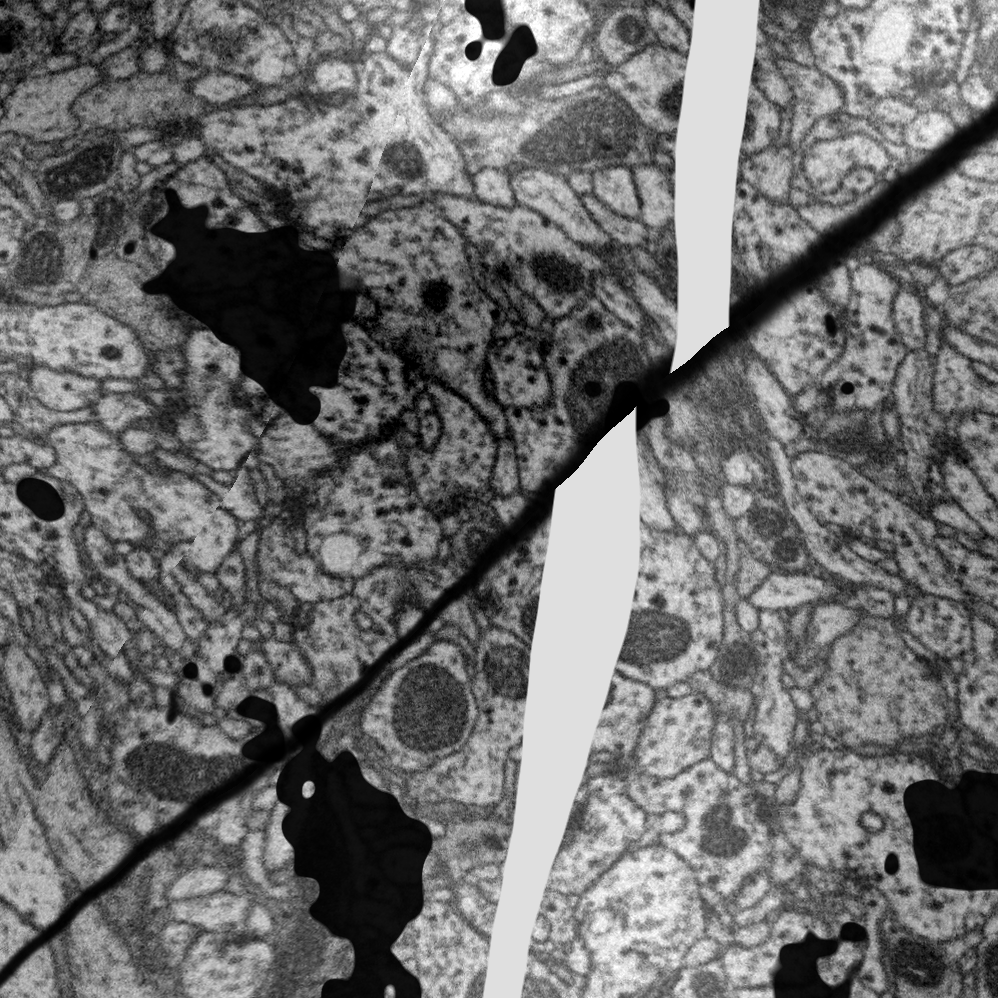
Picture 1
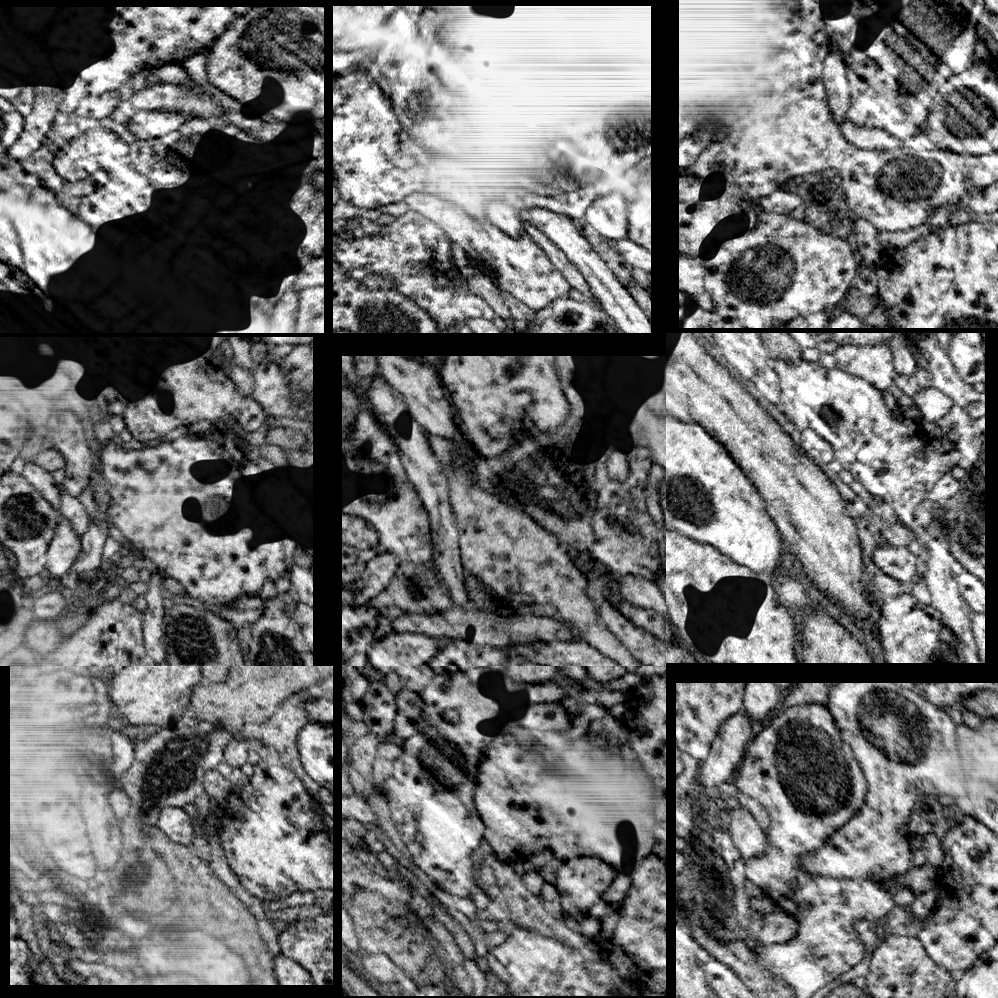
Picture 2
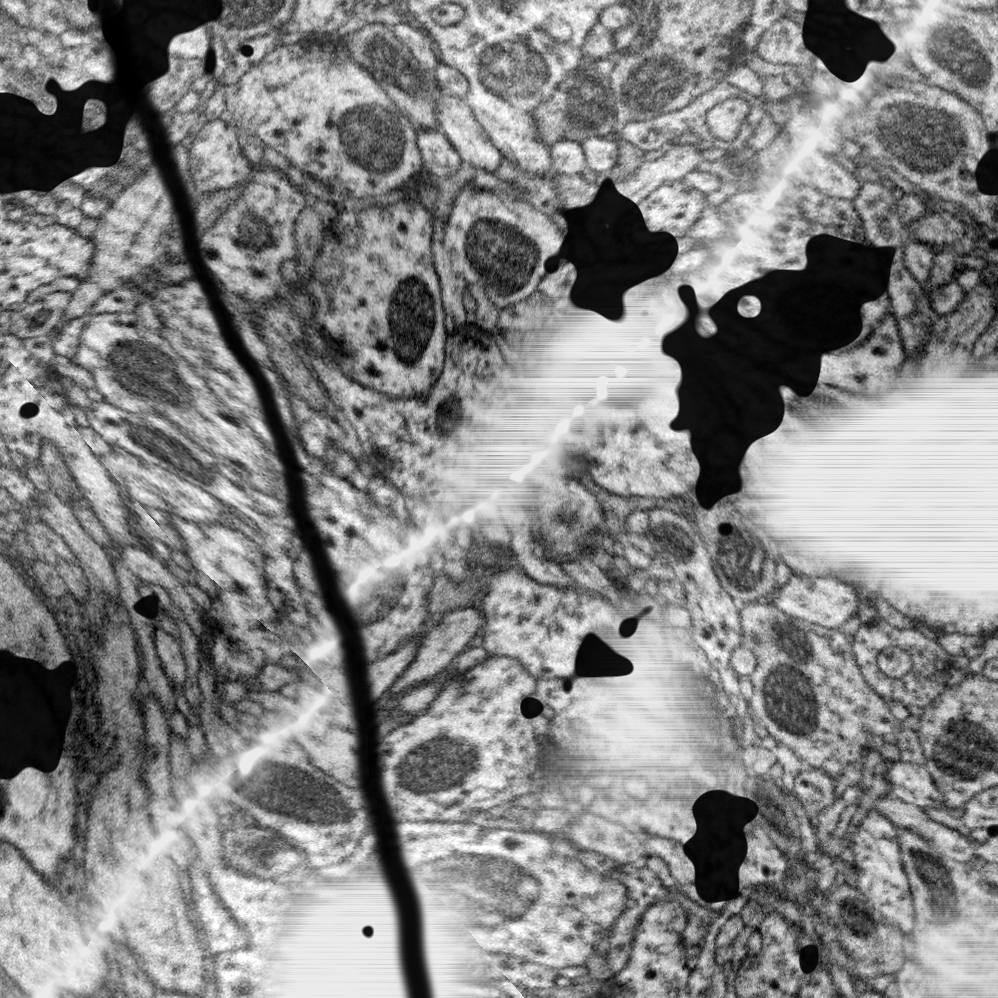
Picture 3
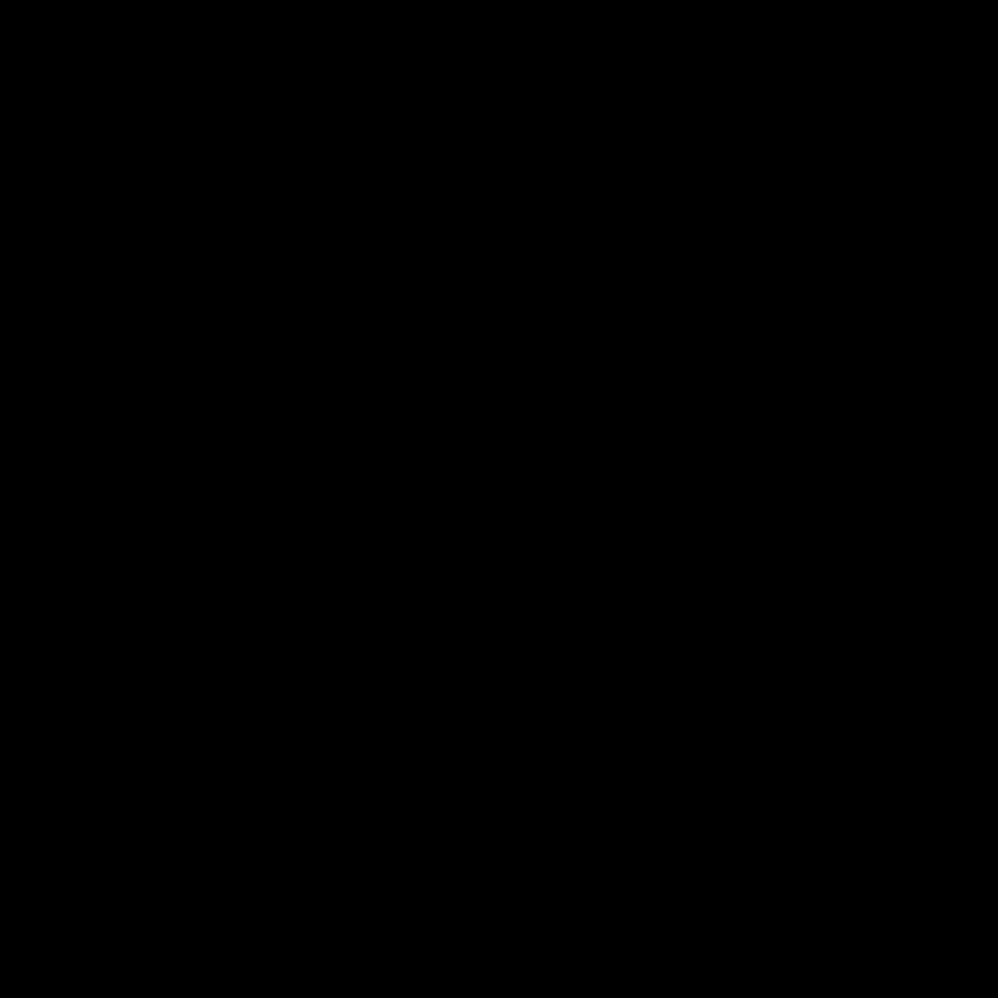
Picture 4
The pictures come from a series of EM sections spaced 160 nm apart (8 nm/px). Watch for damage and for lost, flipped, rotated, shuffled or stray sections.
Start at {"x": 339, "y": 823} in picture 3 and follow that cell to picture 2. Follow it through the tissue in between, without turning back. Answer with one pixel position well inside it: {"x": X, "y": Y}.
{"x": 902, "y": 460}

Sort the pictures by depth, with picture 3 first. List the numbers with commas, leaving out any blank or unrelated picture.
3, 1, 2

